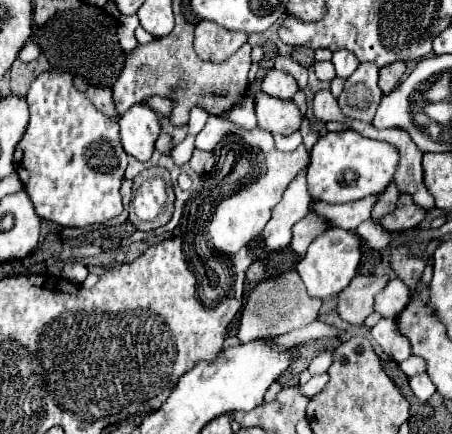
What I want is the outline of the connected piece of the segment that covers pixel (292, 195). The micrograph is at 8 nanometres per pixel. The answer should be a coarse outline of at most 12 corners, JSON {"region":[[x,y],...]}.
{"region":[[305,169],[289,183],[263,229],[269,249],[289,245],[311,211]]}

